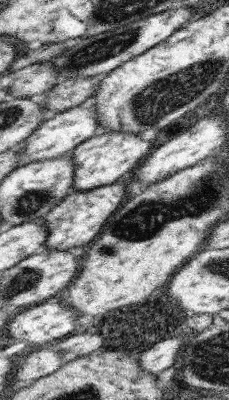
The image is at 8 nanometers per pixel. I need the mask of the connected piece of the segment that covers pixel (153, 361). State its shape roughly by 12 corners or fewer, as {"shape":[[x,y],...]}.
{"shape":[[185,336],[153,344],[139,355],[141,367],[160,374],[177,365]]}

